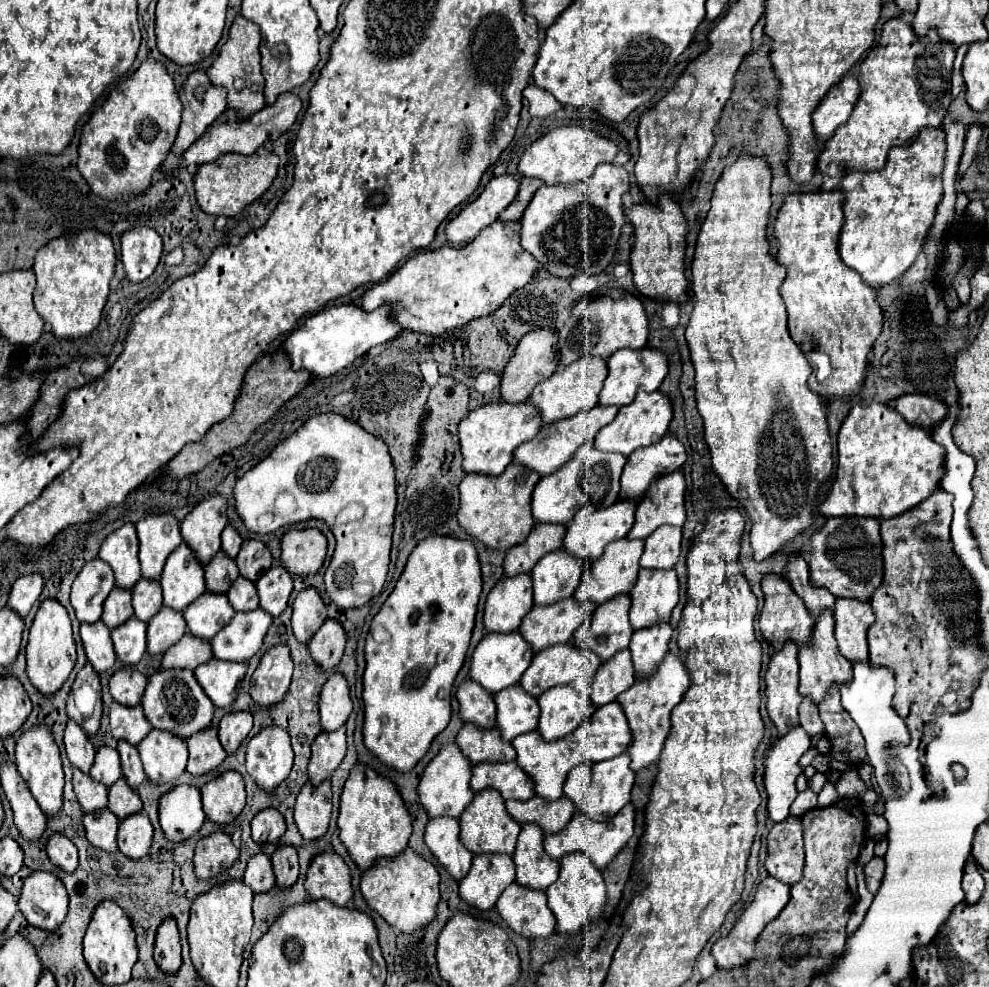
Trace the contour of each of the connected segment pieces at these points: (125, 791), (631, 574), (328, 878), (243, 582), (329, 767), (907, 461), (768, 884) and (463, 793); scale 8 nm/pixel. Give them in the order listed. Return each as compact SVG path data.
M119 778L119 782L115 782L109 788L109 810L119 818L127 818L135 812L141 810L141 798L137 794L137 790L131 790L131 786L127 786L127 782L123 782L123 778Z
M623 538L619 542L611 542L611 546L607 546L607 550L603 552L603 558L592 562L583 570L575 598L579 602L593 602L599 606L617 594L629 594L631 588L635 586L635 580L637 580L641 554L643 554L643 540Z
M333 850L321 852L311 860L305 888L311 898L327 898L337 906L347 906L353 896L349 868Z
M239 576L233 584L231 590L227 590L227 598L231 602L231 606L237 612L247 612L247 610L255 610L259 606L259 596L255 590L255 584L243 576Z
M345 728L335 730L335 734L319 734L315 744L311 744L311 760L309 760L309 782L321 784L325 778L333 774L333 770L341 764L345 756Z
M889 404L853 406L839 430L837 448L837 476L827 500L819 506L829 518L899 516L929 498L943 478L943 446L927 430L905 422Z
M767 876L759 886L757 886L757 894L755 900L749 904L749 908L743 912L743 916L739 918L739 922L733 926L733 930L729 932L729 936L717 940L713 944L713 956L717 960L719 968L737 968L743 966L747 962L751 962L755 958L755 940L759 938L759 934L763 932L765 924L769 924L771 920L775 920L779 916L779 912L785 908L785 904L789 902L789 890L791 886Z
M455 742L443 744L439 754L423 770L421 782L417 786L419 798L425 806L425 810L429 812L429 818L437 818L437 816L455 816L455 818L459 818L475 796L475 792L469 786L469 780L471 780L471 762L469 762L469 758L465 758L465 754L461 754L461 750L457 748Z

